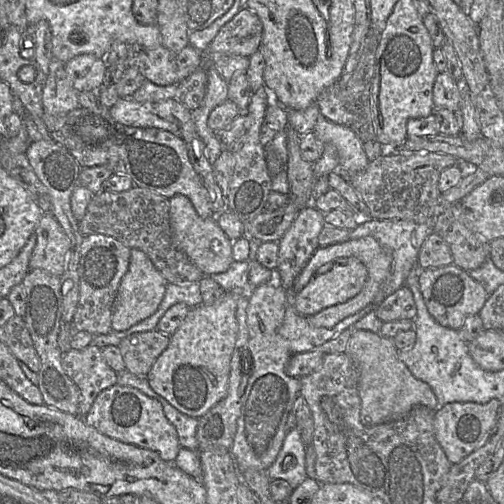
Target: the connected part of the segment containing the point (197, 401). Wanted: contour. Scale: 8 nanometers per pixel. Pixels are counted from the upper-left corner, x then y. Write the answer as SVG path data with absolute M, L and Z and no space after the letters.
M226 291L211 305L190 308L147 375L154 391L188 416L201 417L227 393L231 358L238 335L237 301L242 295L242 291Z

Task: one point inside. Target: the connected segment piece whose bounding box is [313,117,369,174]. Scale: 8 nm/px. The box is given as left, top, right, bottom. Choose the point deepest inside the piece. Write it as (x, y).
(352, 158)

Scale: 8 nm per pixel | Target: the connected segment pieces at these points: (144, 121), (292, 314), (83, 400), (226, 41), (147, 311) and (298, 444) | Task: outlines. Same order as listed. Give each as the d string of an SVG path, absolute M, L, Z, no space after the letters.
M120 98L110 109L111 117L118 123L139 128L157 128L180 137L176 125L163 120L149 109L153 103L139 103L132 98Z
M289 297L279 334L288 342L292 355L307 352L321 346L341 331L353 329L355 322L375 308L371 304L354 315L344 318L332 328L314 328L308 323L309 316L300 315Z
M94 344L66 351L62 366L80 389L79 416L82 418L91 409L97 395L117 383L117 372L108 365L101 348Z
M243 6L219 30L206 51L202 53L206 57L216 53L250 57L259 49L262 35L261 20L252 10Z
M135 248L131 249L129 268L120 282L113 305L113 330L127 330L153 315L164 297L167 284L167 280L154 267L151 260L143 251Z
M296 427L287 432L275 461L267 469L267 474L271 481L286 480L293 490L308 477L306 447Z

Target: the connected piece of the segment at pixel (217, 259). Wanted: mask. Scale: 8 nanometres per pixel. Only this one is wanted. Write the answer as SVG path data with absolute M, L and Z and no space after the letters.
M184 195L169 199L169 215L173 247L184 253L205 275L226 272L233 263L232 242L219 227L214 218L202 218Z

